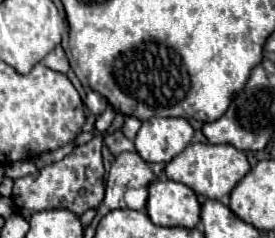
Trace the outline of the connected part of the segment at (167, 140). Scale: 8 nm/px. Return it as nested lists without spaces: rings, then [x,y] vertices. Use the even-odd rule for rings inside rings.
[[[149,118],[135,138],[135,150],[145,162],[171,162],[193,138],[193,128],[185,118]]]

